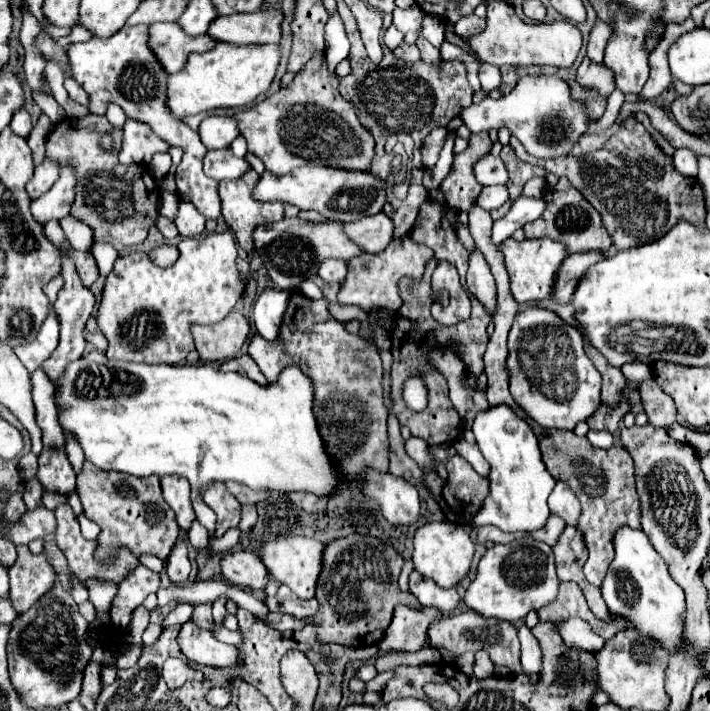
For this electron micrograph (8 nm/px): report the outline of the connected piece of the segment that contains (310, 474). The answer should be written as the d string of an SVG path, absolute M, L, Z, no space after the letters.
M91 350L81 360L67 364L65 372L57 378L53 398L55 398L55 406L59 412L59 426L63 428L63 432L69 432L75 436L75 440L79 442L79 446L85 452L85 458L101 470L115 470L115 472L131 474L137 478L145 478L151 474L155 474L155 476L175 474L175 476L187 478L193 488L203 488L203 484L211 484L217 480L223 480L223 482L235 480L235 482L247 484L253 490L259 490L259 488L271 488L275 492L309 490L317 496L329 496L329 494L337 492L337 486L341 482L341 476L339 476L331 456L325 452L325 448L321 444L321 436L317 432L317 424L315 424L315 416L313 416L313 382L301 370L297 370L293 366L285 368L275 384L259 386L257 382L249 380L247 376L241 376L237 372L219 372L217 368L213 368L209 364L207 366L167 366L167 364L113 362L113 360L107 360L101 352Z

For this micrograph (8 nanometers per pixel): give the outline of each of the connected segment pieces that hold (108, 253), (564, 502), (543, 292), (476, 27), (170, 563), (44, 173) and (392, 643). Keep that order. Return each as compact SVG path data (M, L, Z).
M93 243L91 252L98 265L100 276L105 278L112 270L118 252L109 243Z
M561 482L555 484L555 488L549 496L549 506L551 506L551 512L555 512L567 524L571 524L571 526L577 524L577 516L581 514L581 506L577 504L573 492L569 492L567 484L561 484Z
M507 238L505 242L497 244L497 250L505 258L505 268L509 274L511 294L515 302L529 302L529 300L543 300L549 298L549 284L553 284L553 276L557 268L561 266L561 260L565 260L565 246L561 242L549 240L549 238L533 238L533 240L513 240Z
M471 14L471 16L463 16L457 24L455 24L455 34L461 38L469 38L473 34L481 34L485 30L485 20Z
M181 538L175 546L173 546L173 550L171 550L171 554L169 554L169 558L167 558L167 576L169 576L169 580L173 582L173 584L183 584L183 582L187 582L189 580L189 574L191 574L191 562L189 562L189 550L187 550L187 542L185 542L185 538Z
M45 160L41 166L35 168L33 178L27 184L27 194L31 200L41 198L59 178L59 168L55 164L51 164L51 160Z
M397 606L393 614L393 624L389 626L389 632L385 632L383 640L379 642L379 650L403 650L403 652L417 652L425 644L425 632L429 624L439 618L441 612L437 608L409 608L409 606Z

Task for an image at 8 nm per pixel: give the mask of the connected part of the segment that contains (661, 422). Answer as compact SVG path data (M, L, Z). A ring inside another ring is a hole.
M653 378L643 380L639 386L639 392L641 392L641 402L645 408L645 414L653 426L667 428L669 424L675 422L677 410L673 408L673 400L669 400L669 396L665 396L665 392L661 392L659 384Z

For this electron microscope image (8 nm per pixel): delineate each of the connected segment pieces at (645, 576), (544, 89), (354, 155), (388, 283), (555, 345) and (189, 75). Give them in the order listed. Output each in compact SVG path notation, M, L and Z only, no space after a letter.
M623 528L615 536L615 560L601 584L601 594L613 618L625 618L637 632L649 636L667 652L677 652L685 646L685 596L675 580L669 576L665 562L651 546L641 530Z
M523 76L515 90L499 100L485 98L481 104L471 104L461 110L459 118L471 132L487 132L507 126L529 154L539 158L567 156L571 146L585 134L589 118L585 104L571 98L567 82L559 76Z
M315 52L311 60L295 74L293 82L287 88L281 88L279 92L245 112L237 112L235 118L239 120L241 134L247 138L249 152L259 156L265 162L265 168L277 174L291 172L293 168L305 164L367 172L375 154L373 136L367 132L367 128L361 126L353 106L339 94L339 76L329 72L323 52Z
M399 238L393 240L381 254L361 254L355 256L353 260L347 262L349 272L345 282L341 284L337 302L341 306L345 304L355 304L365 312L371 312L373 308L381 308L381 306L389 306L389 310L397 312L401 308L401 298L397 292L397 282L403 276L411 276L411 278L421 278L425 264L433 258L433 250L413 242L411 238Z
M529 308L515 316L509 332L507 364L515 402L543 428L575 430L601 404L601 374L583 350L581 332L551 310Z
M217 44L209 52L189 54L187 64L181 72L167 78L167 108L169 112L183 120L201 112L215 108L239 108L251 104L259 94L267 92L277 64L279 64L279 46L235 46L235 44Z

